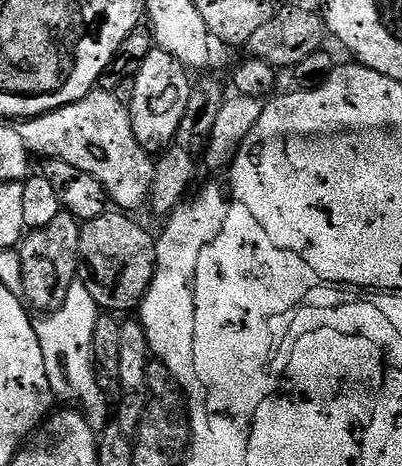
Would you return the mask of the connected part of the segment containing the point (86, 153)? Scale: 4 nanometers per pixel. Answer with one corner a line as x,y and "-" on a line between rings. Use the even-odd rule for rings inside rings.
95,90
89,92
82,100
72,102
68,106
58,108
55,112
45,112
43,116
31,116
29,120
21,121
17,125
20,138
24,138
24,146
31,154
38,158
63,160
68,166
76,166
76,170
84,170
84,174
92,174
96,182
105,186
109,199
114,200
119,209
134,210
147,203
152,190
155,161
151,153
146,152
140,142
136,142
136,134
132,130
130,109
122,104
110,92

